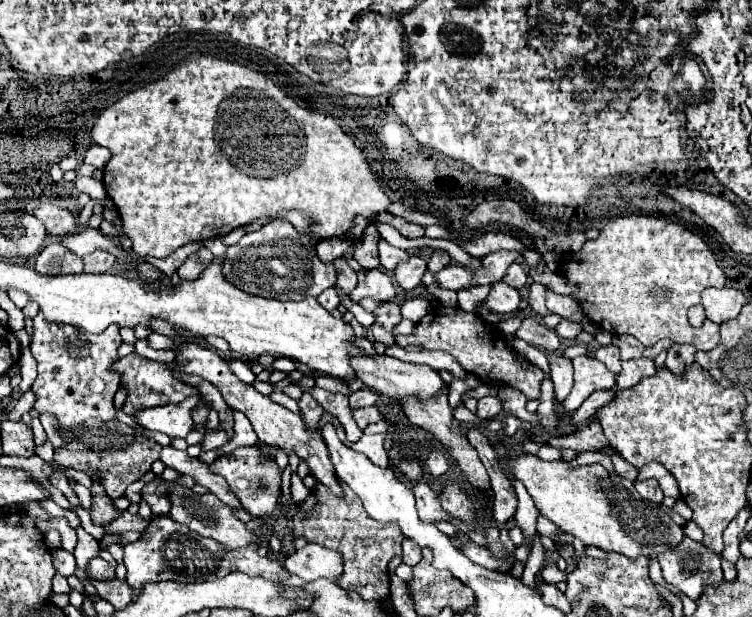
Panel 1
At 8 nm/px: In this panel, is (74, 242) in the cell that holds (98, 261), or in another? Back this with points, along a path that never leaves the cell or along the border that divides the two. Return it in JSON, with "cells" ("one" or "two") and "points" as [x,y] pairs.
{"cells":"two","points":[[82,257],[88,256],[89,254],[92,254],[96,251],[105,251],[110,252],[112,255],[118,256],[119,261]]}

